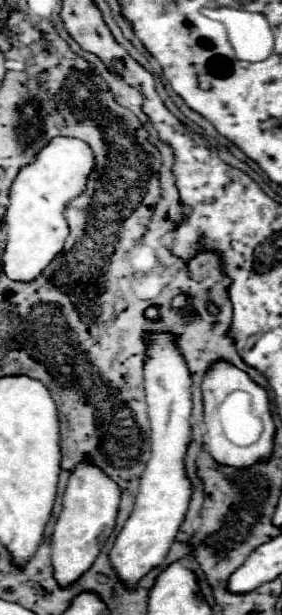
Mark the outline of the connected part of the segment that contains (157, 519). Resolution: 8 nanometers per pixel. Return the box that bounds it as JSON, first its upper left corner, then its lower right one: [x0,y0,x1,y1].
[109,333,191,589]

